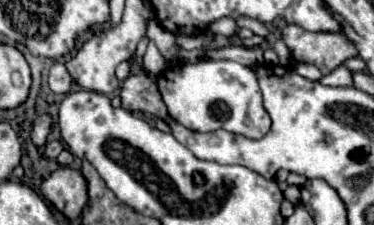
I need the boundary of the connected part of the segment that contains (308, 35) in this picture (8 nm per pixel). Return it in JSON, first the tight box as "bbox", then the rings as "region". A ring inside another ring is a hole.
{"bbox":[282,25,358,75],"region":[[[286,25],[282,39],[294,61],[312,63],[324,75],[334,71],[346,59],[358,55],[354,43],[344,33],[312,33],[300,25]]]}

